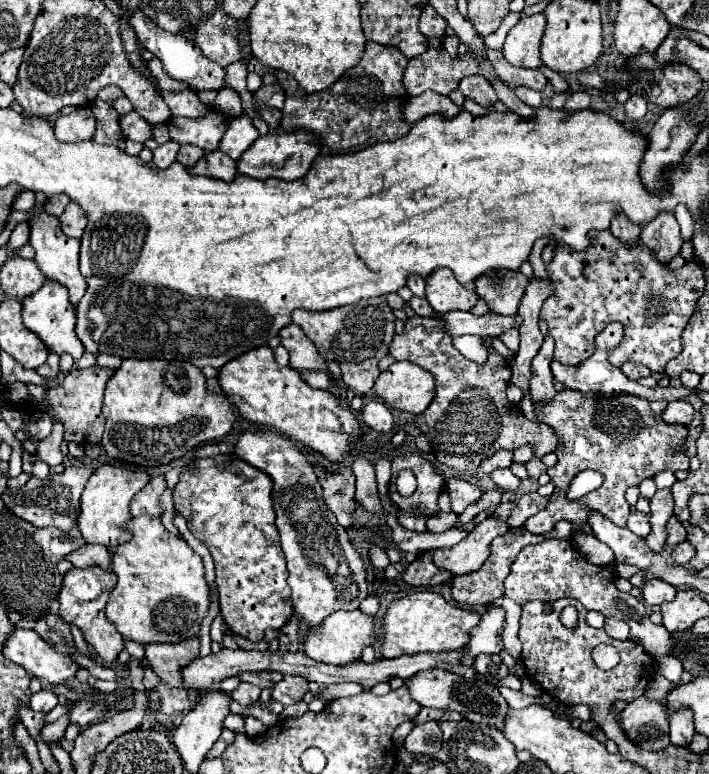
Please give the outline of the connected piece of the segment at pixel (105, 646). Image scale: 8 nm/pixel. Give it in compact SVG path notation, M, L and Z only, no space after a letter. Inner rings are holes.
M72 568L66 576L64 576L64 584L60 590L60 618L68 624L74 624L82 630L84 640L94 648L94 652L104 660L106 666L110 666L118 654L124 650L124 638L116 632L116 628L106 620L104 616L104 608L106 602L110 598L110 592L116 586L116 576L110 570L102 570L102 568L86 568L86 570L76 570Z

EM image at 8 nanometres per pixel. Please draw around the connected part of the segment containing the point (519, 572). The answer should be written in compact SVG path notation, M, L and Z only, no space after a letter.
M552 538L522 548L522 552L512 564L508 578L504 580L504 588L506 588L504 596L512 598L518 604L524 604L528 600L556 602L560 598L576 598L588 610L596 610L606 618L614 616L618 620L624 620L630 626L632 640L640 642L646 648L646 652L650 652L650 656L654 658L668 656L676 648L676 640L672 638L672 634L664 626L656 626L650 622L650 616L646 614L646 608L638 598L616 590L614 568L590 564L578 550L572 548L568 540Z

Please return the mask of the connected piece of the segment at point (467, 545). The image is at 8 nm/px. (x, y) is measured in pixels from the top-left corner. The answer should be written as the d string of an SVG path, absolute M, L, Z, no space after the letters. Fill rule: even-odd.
M490 516L482 520L472 532L468 532L468 536L456 546L430 550L430 554L440 570L450 572L452 576L464 576L480 570L480 566L486 562L490 554L490 542L506 532L508 524L500 518Z

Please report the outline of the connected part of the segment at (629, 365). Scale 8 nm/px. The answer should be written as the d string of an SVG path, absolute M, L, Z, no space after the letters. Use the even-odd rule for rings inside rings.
M626 362L626 364L622 364L620 370L622 370L628 378L632 378L632 380L640 380L640 378L652 374L646 366L642 366L642 364L634 364L634 362Z

